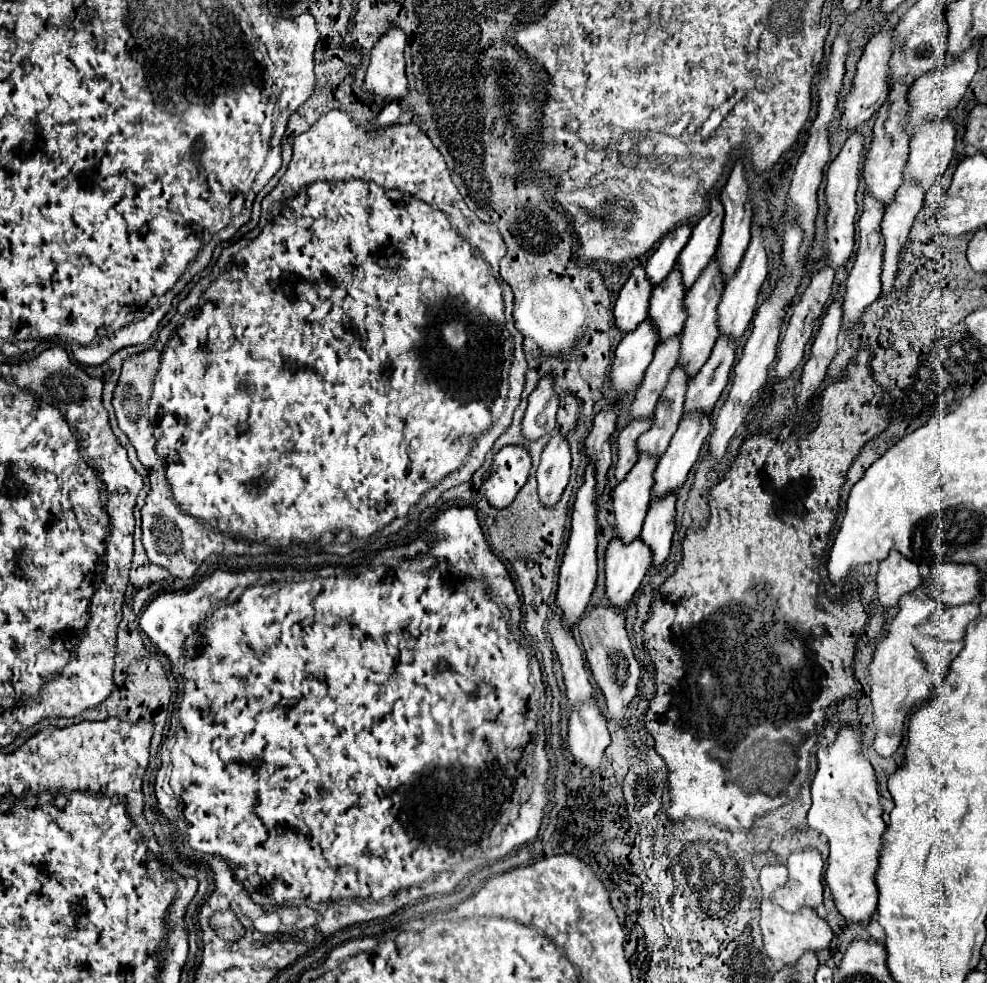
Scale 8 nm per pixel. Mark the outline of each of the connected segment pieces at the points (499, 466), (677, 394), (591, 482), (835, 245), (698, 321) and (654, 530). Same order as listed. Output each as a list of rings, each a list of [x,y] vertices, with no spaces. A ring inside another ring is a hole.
[[[521,444],[501,448],[489,468],[489,478],[485,478],[485,496],[491,506],[507,508],[521,486],[525,486],[531,472],[529,450]]]
[[[673,370],[671,378],[667,382],[667,388],[663,390],[663,394],[657,402],[653,426],[637,442],[639,452],[649,452],[649,454],[661,456],[667,450],[669,440],[673,438],[673,432],[677,430],[677,424],[683,418],[687,384],[689,384],[689,380],[685,380],[685,372]]]
[[[593,460],[589,462],[585,470],[585,482],[577,492],[577,500],[573,504],[573,520],[571,520],[571,536],[565,548],[561,572],[559,572],[559,590],[557,590],[557,606],[563,610],[563,618],[567,626],[577,624],[581,614],[585,612],[585,606],[593,594],[595,580],[597,580],[597,478],[595,478],[595,466]]]
[[[853,132],[839,156],[829,164],[827,170],[827,204],[829,204],[829,214],[827,214],[827,258],[831,260],[833,268],[843,266],[853,252],[853,234],[855,234],[855,214],[857,214],[857,186],[861,180],[861,160],[865,160],[865,136],[859,132]]]
[[[713,258],[707,266],[705,272],[701,272],[701,276],[697,278],[697,284],[693,284],[693,288],[689,288],[687,298],[685,298],[685,308],[687,308],[687,322],[683,328],[683,340],[681,340],[681,358],[679,364],[683,364],[687,368],[687,374],[693,378],[699,368],[709,360],[711,350],[719,338],[719,328],[717,328],[717,304],[721,302],[721,292],[723,292],[723,276],[721,270],[717,266],[717,258]]]
[[[671,492],[669,498],[651,500],[647,518],[639,538],[653,550],[653,566],[659,566],[671,550],[671,538],[675,532],[675,500],[677,492]]]

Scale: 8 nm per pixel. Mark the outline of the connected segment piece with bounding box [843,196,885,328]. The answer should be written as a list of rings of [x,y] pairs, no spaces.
[[[865,196],[865,210],[859,220],[859,248],[855,254],[855,262],[851,266],[847,284],[845,284],[845,302],[843,302],[843,328],[849,328],[861,314],[863,310],[875,302],[881,294],[881,260],[883,260],[883,248],[885,248],[885,238],[881,236],[881,220],[885,214],[885,208],[873,200],[873,196]]]

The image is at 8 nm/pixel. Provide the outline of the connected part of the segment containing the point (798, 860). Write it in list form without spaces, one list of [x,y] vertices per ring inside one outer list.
[[[805,848],[789,856],[789,888],[779,890],[775,900],[785,910],[799,910],[803,906],[817,908],[823,902],[823,858],[817,848]]]

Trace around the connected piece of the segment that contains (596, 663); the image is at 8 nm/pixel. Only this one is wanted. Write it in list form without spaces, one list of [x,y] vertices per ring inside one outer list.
[[[595,606],[589,614],[583,616],[583,620],[579,622],[579,632],[581,632],[581,644],[583,644],[583,650],[585,650],[585,656],[587,656],[587,662],[591,666],[591,672],[593,672],[593,678],[595,682],[601,686],[603,694],[605,694],[605,702],[607,702],[607,710],[611,714],[613,720],[623,720],[627,724],[627,718],[625,718],[625,708],[629,706],[629,702],[635,698],[637,694],[637,682],[639,682],[639,672],[641,672],[641,666],[639,662],[635,660],[635,654],[633,654],[633,648],[631,648],[631,642],[629,642],[629,636],[627,636],[627,630],[625,630],[625,616],[621,616],[619,612],[613,612],[613,608],[609,606]]]

